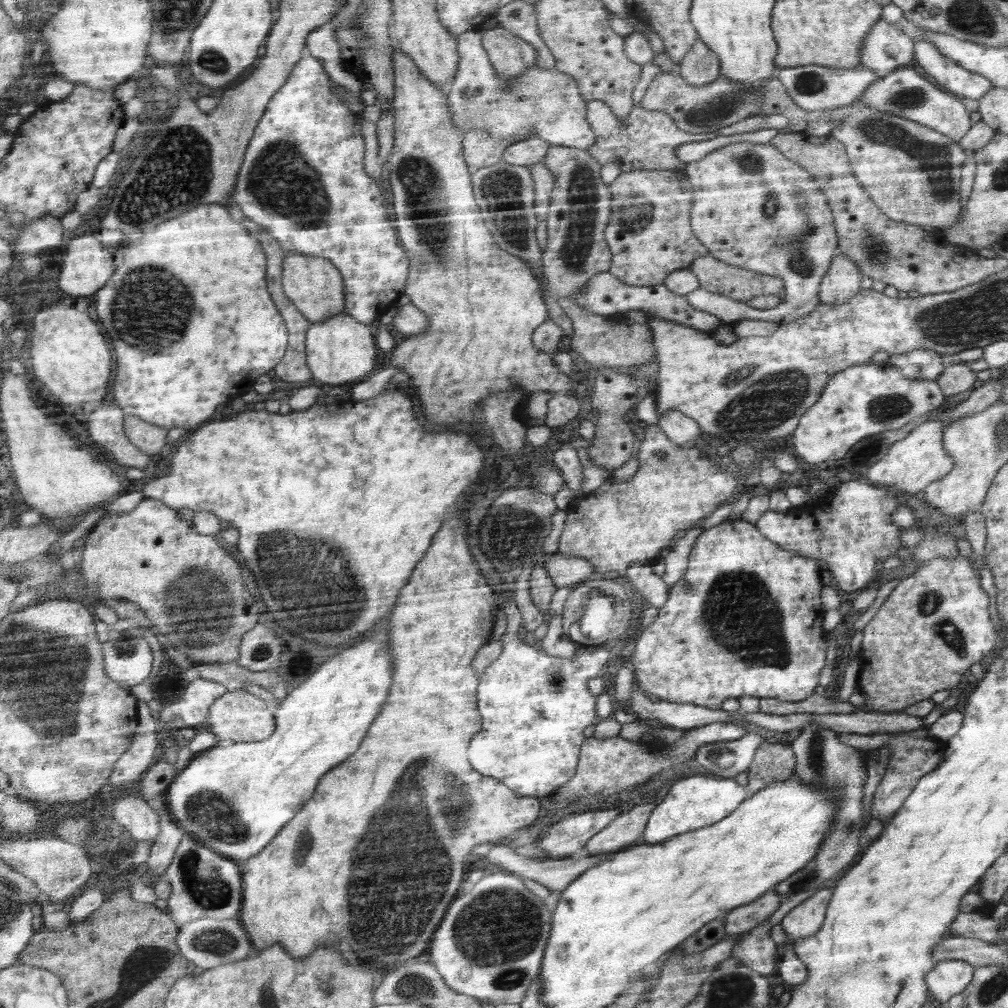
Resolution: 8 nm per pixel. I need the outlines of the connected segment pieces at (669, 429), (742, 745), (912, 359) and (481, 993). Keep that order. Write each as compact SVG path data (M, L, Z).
M676 410L664 412L661 416L657 416L657 420L657 425L679 445L693 444L701 431L694 419Z
M752 732L738 740L709 743L699 749L696 761L714 775L733 779L750 768L757 749L763 742L762 736Z
M912 350L889 357L891 366L900 368L908 380L934 380L944 371L946 359L932 350Z
M500 870L493 874L485 875L475 884L468 886L462 892L462 895L456 898L456 904L452 904L452 912L448 912L448 918L440 924L440 932L436 932L436 938L432 940L430 946L430 962L435 964L435 967L443 976L443 980L447 982L448 988L452 988L458 994L472 996L480 1002L493 1003L494 1005L512 1003L520 1004L527 996L527 991L530 990L532 983L540 973L542 966L542 956L546 954L548 936L551 936L552 916L544 906L544 900L535 896L524 885L524 878L520 875Z

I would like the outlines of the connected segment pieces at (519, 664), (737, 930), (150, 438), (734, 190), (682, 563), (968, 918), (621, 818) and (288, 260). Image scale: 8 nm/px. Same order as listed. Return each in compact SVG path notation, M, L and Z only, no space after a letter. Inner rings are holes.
M508 599L502 604L507 617L507 629L500 641L503 650L496 660L484 670L484 680L480 682L480 712L484 712L484 732L472 740L468 756L476 764L476 772L482 772L507 785L517 795L538 797L546 800L558 787L574 778L576 766L579 766L580 746L583 746L584 728L598 722L597 703L600 698L590 693L588 682L602 674L612 662L608 650L602 646L584 647L578 650L576 657L558 658L533 647L533 641L524 641L519 637L519 628L523 624L522 613L516 601Z
M772 889L767 895L760 896L760 899L729 911L725 914L726 935L748 933L752 928L770 918L772 913L782 904L782 900L784 897L780 897Z
M127 415L125 427L130 441L151 455L160 454L171 435L168 427L150 423L136 415Z
M748 141L717 148L706 154L704 159L686 164L683 170L688 172L694 188L691 228L710 249L709 254L726 264L780 277L786 291L785 298L778 306L764 310L750 308L746 302L734 300L728 295L708 292L703 288L687 294L688 303L694 308L715 314L725 325L731 326L744 319L770 320L782 324L812 314L820 304L819 292L822 290L823 279L826 278L838 251L832 208L828 206L826 196L820 192L816 180L812 180L812 176L802 165L784 157L774 145L753 144Z
M702 526L691 528L686 536L680 537L673 545L673 549L664 557L665 573L661 579L670 587L676 584L686 573L689 554L696 538L702 534Z
M960 912L952 922L951 934L996 944L999 921L982 912Z
M657 796L651 802L640 804L627 812L618 814L610 826L604 828L591 839L591 842L588 842L583 854L589 856L609 855L606 852L613 854L623 850L624 846L632 844L634 840L641 838L648 817L656 805L658 805Z
M286 250L283 260L283 292L307 317L311 324L324 322L344 311L346 306L346 282L343 275L331 261L325 257L308 256L302 252Z

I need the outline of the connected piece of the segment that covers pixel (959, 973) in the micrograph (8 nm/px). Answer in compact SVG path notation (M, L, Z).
M962 960L936 962L935 968L927 974L927 985L934 999L948 1002L955 994L960 994L972 982L975 966Z

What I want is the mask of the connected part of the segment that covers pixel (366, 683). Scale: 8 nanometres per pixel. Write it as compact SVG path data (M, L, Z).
M372 636L362 637L353 644L329 658L306 682L287 693L280 703L276 732L267 740L206 750L182 770L165 796L176 821L187 833L194 834L220 854L243 863L258 855L276 832L283 830L282 826L287 826L294 814L299 814L326 771L354 755L388 698L395 659L390 646L386 648L388 642L378 642Z

